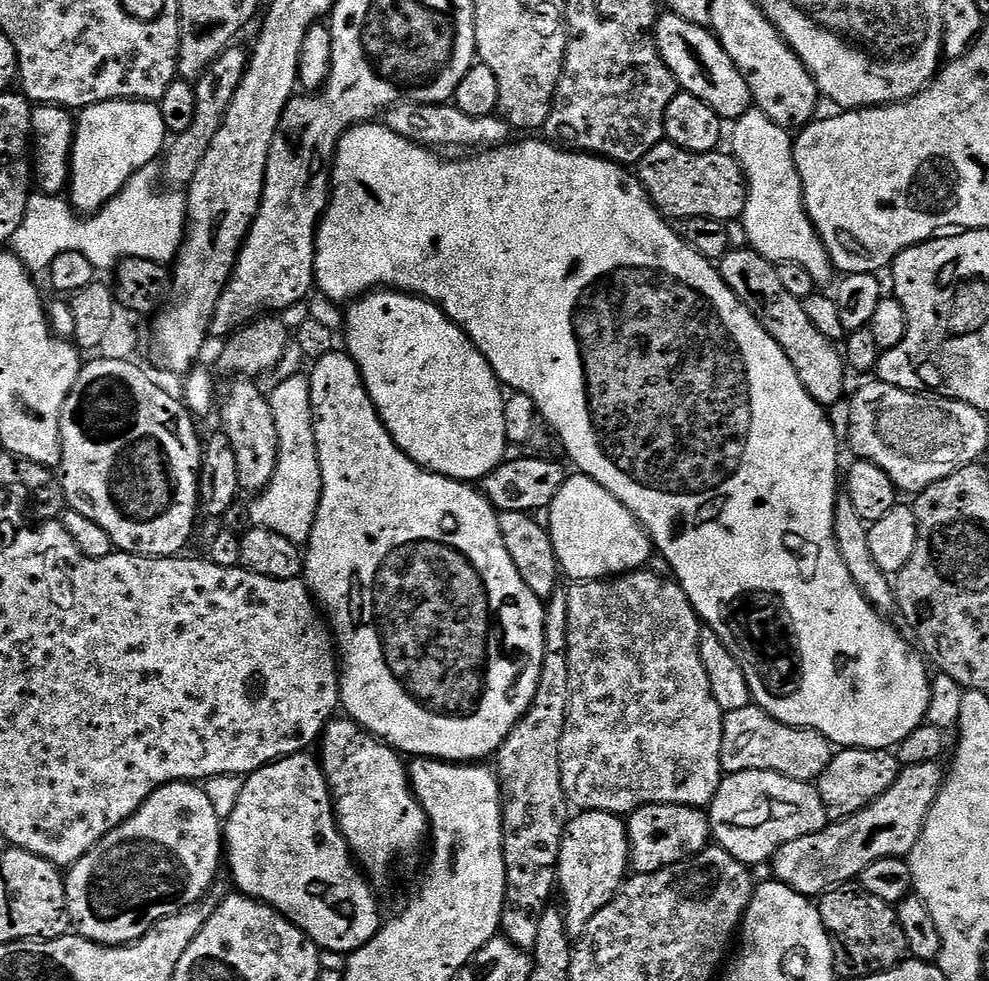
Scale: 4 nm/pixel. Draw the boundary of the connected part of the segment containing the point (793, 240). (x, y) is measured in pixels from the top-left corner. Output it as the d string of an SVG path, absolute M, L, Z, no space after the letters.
M753 106L731 125L730 140L731 136L731 155L736 157L744 171L744 179L748 181L742 217L747 247L772 264L794 262L804 267L818 286L831 285L834 277L832 260L804 209L804 191L794 166L789 129L778 126L766 118L760 108Z

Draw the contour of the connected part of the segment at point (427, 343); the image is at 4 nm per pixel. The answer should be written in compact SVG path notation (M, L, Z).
M373 290L349 303L346 308L342 337L348 345L346 351L352 361L358 366L360 377L364 379L364 389L370 394L370 398L376 407L376 413L380 415L381 422L392 435L392 440L407 454L410 459L429 472L437 472L440 476L448 476L452 480L465 482L480 482L485 476L489 476L494 469L503 464L506 459L504 451L510 448L506 438L506 418L504 417L505 389L500 379L494 374L490 362L472 344L472 339L455 324L437 304L431 304L423 296L413 296L407 292L395 290Z

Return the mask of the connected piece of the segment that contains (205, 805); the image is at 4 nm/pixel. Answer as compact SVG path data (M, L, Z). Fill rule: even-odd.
M192 782L164 784L154 794L150 794L150 798L146 798L146 802L142 802L142 806L138 811L130 818L126 818L126 822L122 822L122 826L110 830L110 834L106 834L106 838L98 841L77 864L67 869L64 889L68 899L68 919L79 935L92 940L95 944L106 944L109 946L133 944L135 940L141 940L151 930L155 921L166 916L172 916L176 912L181 912L183 908L193 907L209 895L208 887L215 882L220 868L222 872L223 846L222 821L218 818L218 814L214 814L214 805L210 802L210 798L206 798L203 787L197 786Z

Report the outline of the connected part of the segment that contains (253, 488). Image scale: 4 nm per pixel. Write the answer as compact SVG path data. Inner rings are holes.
M236 378L231 381L232 384L228 388L228 397L221 399L218 404L218 416L220 412L220 424L218 424L219 431L226 434L226 438L230 438L230 447L234 449L234 459L238 465L238 482L240 483L241 489L245 493L252 492L251 494L259 494L263 492L266 486L270 486L270 478L274 478L274 470L278 466L278 426L274 426L274 410L270 410L270 402L268 397L264 396L259 390L258 386L248 378Z

